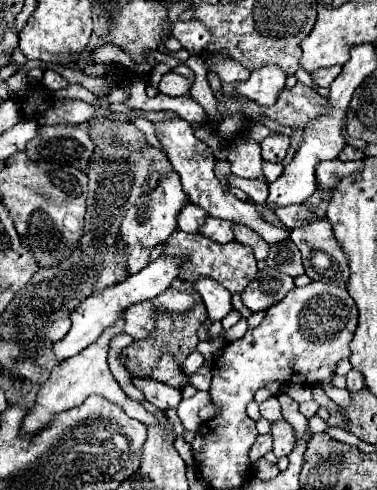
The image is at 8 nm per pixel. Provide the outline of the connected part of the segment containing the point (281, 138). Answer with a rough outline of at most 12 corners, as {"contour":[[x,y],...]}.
{"contour":[[270,134],[262,142],[262,158],[282,162],[288,150],[286,134]]}

